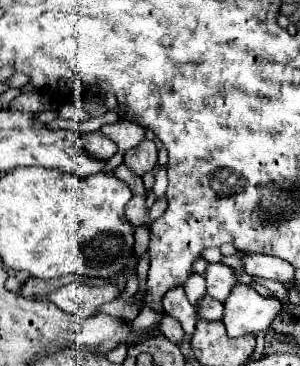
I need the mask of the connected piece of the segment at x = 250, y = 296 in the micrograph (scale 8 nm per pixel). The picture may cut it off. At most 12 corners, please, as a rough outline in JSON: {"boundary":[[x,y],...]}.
{"boundary":[[240,284],[224,302],[228,336],[268,332],[284,310]]}

